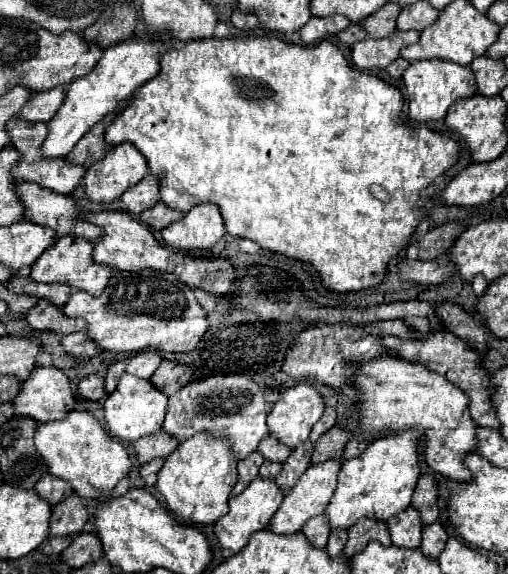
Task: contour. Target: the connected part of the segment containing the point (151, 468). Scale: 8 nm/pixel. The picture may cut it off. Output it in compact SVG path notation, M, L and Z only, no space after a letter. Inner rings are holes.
M162 457L152 459L150 463L142 465L140 475L142 475L142 479L144 479L146 485L154 485L154 483L156 483L156 479L158 479L158 471L162 469L162 465L164 465L164 459L162 459Z

